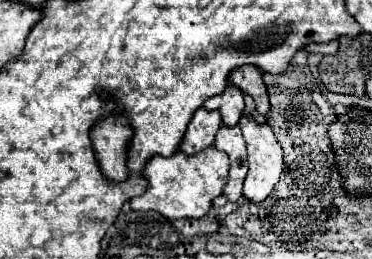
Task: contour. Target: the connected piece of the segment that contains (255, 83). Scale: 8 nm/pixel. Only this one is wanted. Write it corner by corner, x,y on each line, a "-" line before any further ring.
244,65
240,69
234,69
228,79
230,79
230,83
234,83
238,89
242,89
244,93
248,93
254,99
258,113
268,115
266,113
266,111
270,111
268,93
266,93
266,85
262,81
262,73
258,71
258,67

